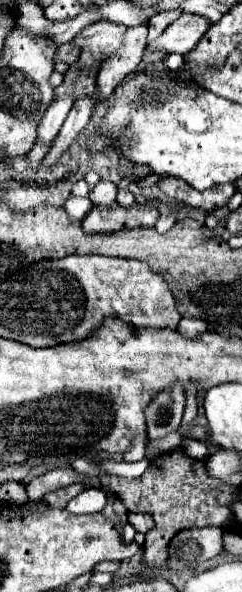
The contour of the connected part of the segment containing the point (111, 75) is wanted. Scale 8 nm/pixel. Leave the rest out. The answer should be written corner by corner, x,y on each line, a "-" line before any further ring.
147,24
127,28
125,42
117,50
117,54
101,66
101,72
97,74
97,92
101,92
103,102
111,98
115,86
127,74
139,68
145,48
147,48

